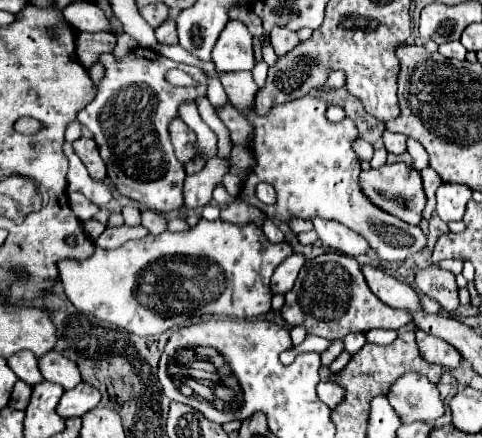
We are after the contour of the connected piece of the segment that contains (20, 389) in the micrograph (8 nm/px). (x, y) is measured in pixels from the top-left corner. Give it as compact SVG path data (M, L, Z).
M18 381L14 385L12 391L12 399L10 399L10 407L18 407L18 409L26 409L30 403L30 395L32 395L32 387L24 381Z

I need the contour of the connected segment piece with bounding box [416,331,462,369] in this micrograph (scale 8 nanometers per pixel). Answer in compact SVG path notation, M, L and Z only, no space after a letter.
M416 331L416 341L418 341L418 347L420 347L420 355L428 363L436 363L436 365L454 369L462 361L462 355L452 345L448 345L446 341L442 341L438 337L426 335L424 331Z

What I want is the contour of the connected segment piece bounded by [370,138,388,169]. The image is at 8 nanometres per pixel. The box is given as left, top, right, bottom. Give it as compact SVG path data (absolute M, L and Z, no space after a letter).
M378 139L376 143L374 143L374 157L372 157L372 161L370 161L370 165L376 169L376 167L382 167L384 163L387 161L388 151L384 149L384 143L382 139Z

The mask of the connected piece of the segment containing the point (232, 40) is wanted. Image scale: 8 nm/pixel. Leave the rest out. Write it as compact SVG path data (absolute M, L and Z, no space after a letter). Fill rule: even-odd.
M230 19L218 37L212 59L216 65L216 73L230 73L230 71L252 71L254 51L252 51L252 35L248 33L248 27L238 21Z

